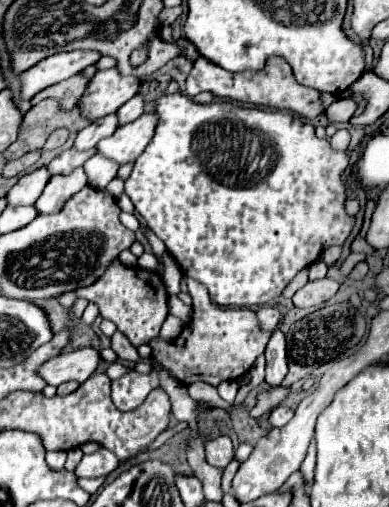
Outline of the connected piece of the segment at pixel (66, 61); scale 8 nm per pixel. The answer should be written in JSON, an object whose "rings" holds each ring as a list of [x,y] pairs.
{"rings":[[[76,50],[76,52],[60,52],[60,54],[40,60],[36,66],[28,68],[26,72],[18,76],[20,78],[20,98],[30,100],[40,90],[78,74],[86,66],[94,64],[98,58],[100,58],[98,52]]]}

